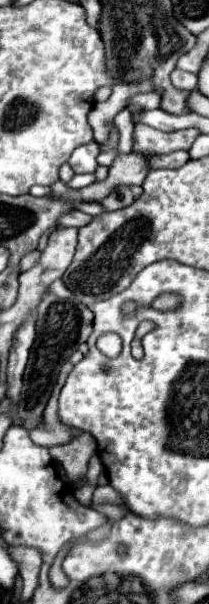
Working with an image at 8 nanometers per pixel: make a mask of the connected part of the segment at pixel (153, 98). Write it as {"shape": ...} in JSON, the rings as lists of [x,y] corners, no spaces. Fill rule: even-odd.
{"shape":[[[145,93],[145,95],[133,95],[133,99],[129,99],[129,105],[139,105],[141,109],[155,109],[159,107],[159,93]]]}

